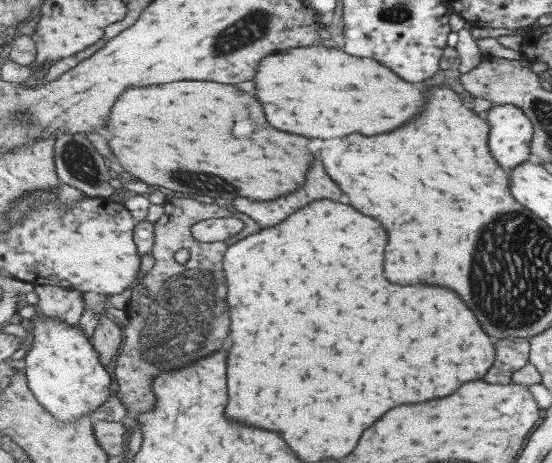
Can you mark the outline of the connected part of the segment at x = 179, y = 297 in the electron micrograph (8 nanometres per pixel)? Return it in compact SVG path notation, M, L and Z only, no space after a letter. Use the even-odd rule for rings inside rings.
M189 196L167 199L164 216L156 222L156 243L152 254L155 264L145 274L140 284L132 289L131 298L125 308L130 318L130 326L125 328L126 336L130 336L132 342L138 336L140 352L144 354L146 360L150 360L154 366L162 368L163 371L170 372L170 370L178 370L188 364L194 364L222 350L224 342L230 336L225 256L228 247L232 244L258 232L260 232L260 224L248 214L230 212L214 202L206 204ZM230 217L244 221L245 228L240 234L224 242L204 244L196 242L192 233L194 224L213 218ZM180 248L187 248L190 253L190 258L183 265L179 265L174 260L174 254Z

